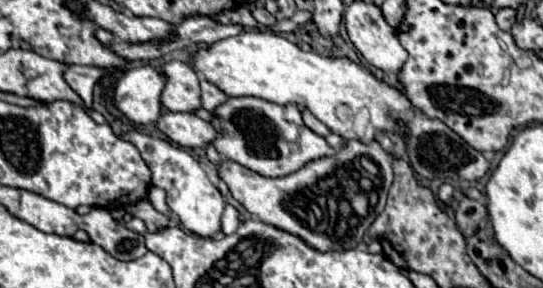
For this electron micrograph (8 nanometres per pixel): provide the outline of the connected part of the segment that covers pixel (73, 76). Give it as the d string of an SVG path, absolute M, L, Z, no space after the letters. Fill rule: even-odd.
M67 65L67 69L63 71L63 79L83 99L87 109L93 109L93 87L103 75L105 69L93 65Z

